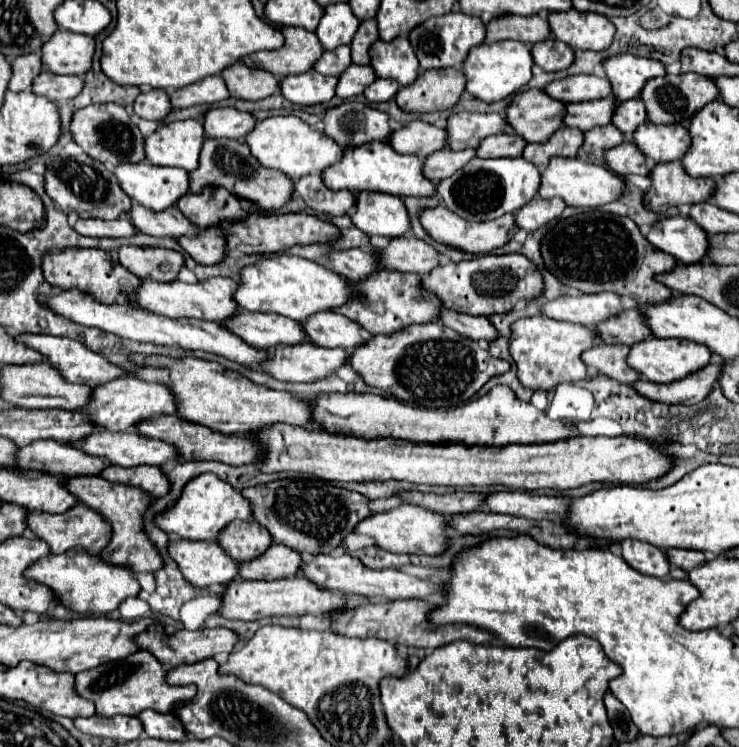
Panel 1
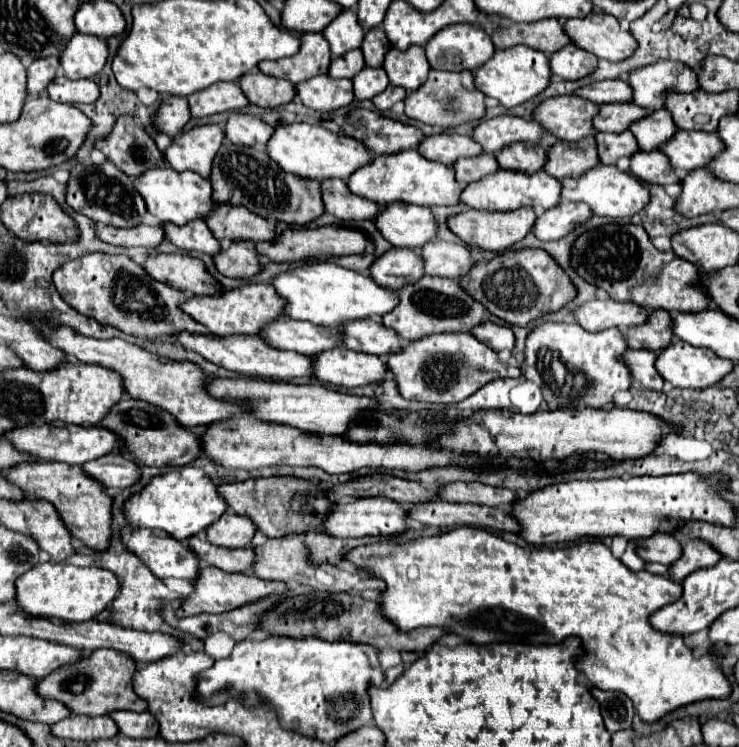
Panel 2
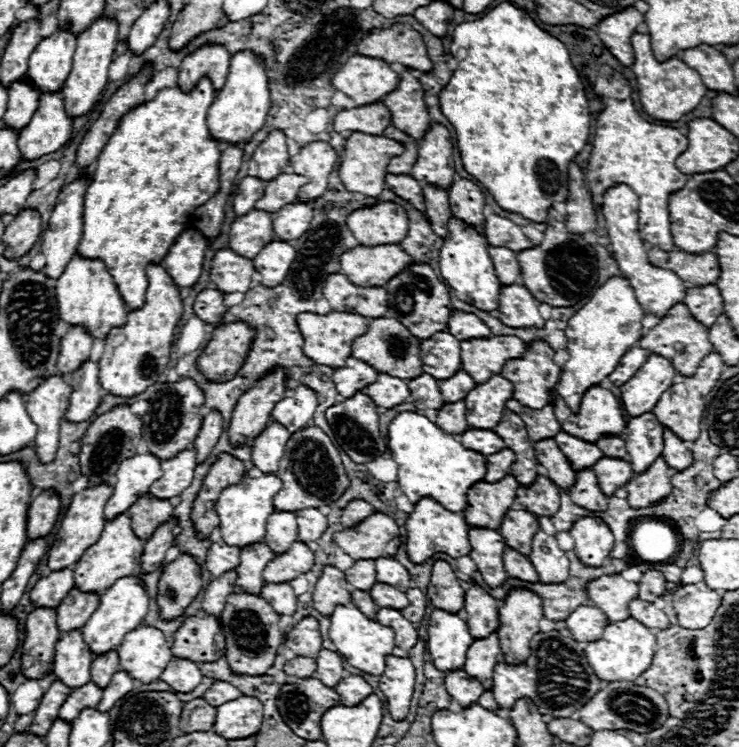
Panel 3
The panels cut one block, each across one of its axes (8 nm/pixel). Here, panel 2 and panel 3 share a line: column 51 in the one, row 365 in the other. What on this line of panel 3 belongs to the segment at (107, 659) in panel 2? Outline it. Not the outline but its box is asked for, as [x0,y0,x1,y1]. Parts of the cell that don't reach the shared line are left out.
[638,304,714,376]

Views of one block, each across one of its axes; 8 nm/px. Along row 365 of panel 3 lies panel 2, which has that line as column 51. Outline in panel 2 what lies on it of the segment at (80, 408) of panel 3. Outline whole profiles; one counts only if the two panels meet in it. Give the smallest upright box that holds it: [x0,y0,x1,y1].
[48,76,98,104]

